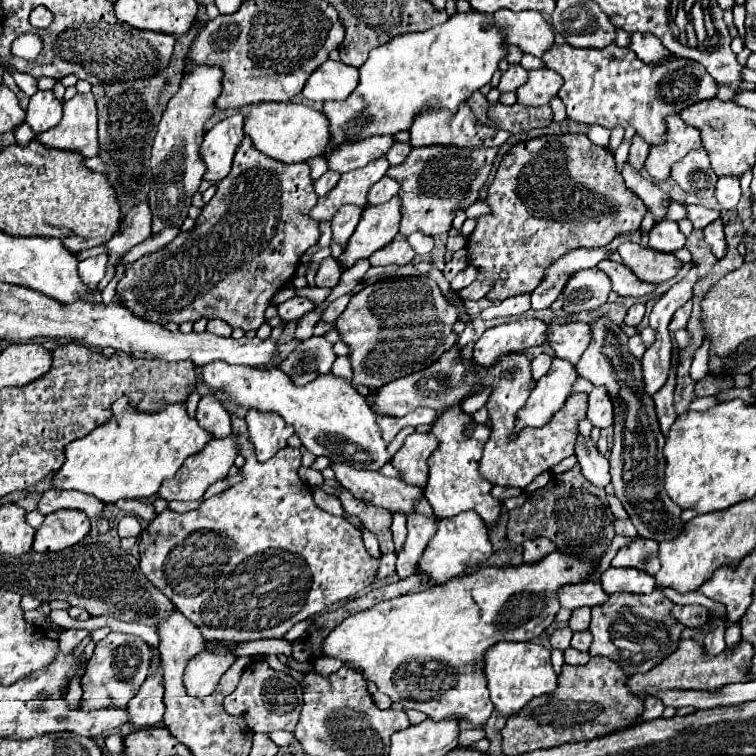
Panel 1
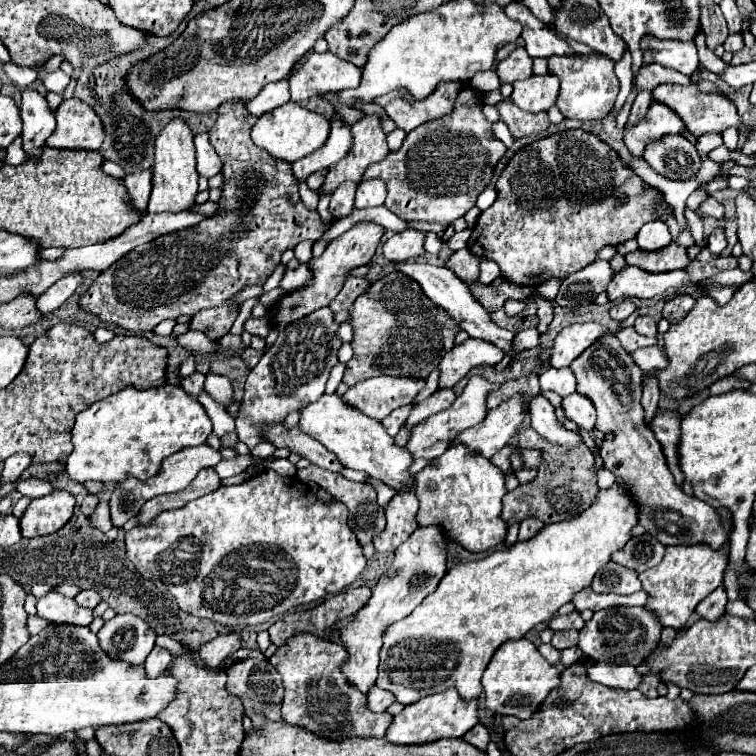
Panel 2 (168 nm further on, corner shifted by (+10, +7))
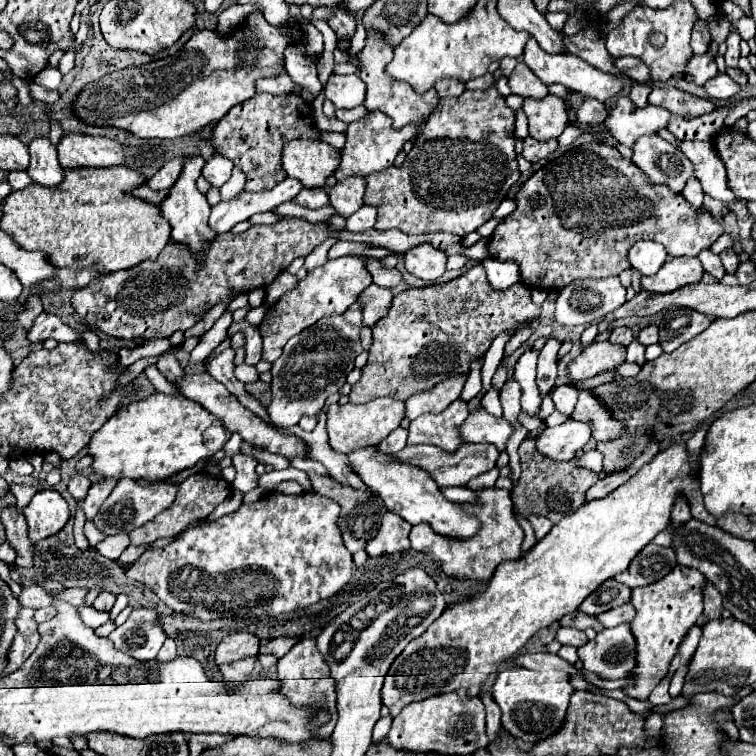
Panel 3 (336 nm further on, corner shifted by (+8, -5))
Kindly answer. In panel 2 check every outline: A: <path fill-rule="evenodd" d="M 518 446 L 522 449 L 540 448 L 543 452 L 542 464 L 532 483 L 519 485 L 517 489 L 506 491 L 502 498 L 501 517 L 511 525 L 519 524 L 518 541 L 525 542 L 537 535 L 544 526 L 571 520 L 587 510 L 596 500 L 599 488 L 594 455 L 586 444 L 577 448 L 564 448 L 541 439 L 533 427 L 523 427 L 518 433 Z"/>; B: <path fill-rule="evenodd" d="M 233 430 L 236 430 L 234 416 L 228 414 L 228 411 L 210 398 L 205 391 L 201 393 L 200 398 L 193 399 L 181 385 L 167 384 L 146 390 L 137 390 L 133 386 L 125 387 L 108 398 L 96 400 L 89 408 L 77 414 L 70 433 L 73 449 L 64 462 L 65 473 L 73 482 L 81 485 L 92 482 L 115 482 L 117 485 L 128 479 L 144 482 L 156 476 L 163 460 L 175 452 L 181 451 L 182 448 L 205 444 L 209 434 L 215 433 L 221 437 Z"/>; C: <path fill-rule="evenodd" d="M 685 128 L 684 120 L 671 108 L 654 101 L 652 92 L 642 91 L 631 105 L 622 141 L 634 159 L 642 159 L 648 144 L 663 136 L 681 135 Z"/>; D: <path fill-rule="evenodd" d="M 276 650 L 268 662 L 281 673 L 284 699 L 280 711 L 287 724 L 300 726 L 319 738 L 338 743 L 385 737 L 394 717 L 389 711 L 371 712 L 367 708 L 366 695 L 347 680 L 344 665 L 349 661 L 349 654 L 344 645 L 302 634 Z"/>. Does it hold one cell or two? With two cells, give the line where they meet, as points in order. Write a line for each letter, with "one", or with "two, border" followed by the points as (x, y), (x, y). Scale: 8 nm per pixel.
A: two, border (518, 523), (525, 517), (531, 516), (537, 518), (544, 525)
B: two, border (198, 399), (211, 421), (212, 432)
C: two, border (653, 100), (643, 118), (625, 130)
D: one

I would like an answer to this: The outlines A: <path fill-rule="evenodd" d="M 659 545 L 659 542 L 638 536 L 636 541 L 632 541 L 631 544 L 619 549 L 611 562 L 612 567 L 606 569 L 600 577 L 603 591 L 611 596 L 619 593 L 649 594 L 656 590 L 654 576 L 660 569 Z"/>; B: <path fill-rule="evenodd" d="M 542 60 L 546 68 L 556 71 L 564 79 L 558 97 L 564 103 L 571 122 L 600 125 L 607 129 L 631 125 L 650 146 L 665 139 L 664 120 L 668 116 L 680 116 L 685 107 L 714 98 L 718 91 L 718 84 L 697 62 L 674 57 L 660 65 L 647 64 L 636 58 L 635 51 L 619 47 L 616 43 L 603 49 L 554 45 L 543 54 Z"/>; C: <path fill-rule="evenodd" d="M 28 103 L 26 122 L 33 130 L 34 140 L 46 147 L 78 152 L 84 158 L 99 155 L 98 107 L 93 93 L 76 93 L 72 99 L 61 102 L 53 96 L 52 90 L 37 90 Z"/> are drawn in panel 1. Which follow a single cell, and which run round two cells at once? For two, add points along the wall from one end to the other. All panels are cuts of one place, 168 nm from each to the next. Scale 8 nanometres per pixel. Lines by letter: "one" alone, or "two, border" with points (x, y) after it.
A: two, border (612, 567), (639, 568), (653, 576)
B: one
C: two, border (62, 102), (59, 121), (54, 126), (34, 136)

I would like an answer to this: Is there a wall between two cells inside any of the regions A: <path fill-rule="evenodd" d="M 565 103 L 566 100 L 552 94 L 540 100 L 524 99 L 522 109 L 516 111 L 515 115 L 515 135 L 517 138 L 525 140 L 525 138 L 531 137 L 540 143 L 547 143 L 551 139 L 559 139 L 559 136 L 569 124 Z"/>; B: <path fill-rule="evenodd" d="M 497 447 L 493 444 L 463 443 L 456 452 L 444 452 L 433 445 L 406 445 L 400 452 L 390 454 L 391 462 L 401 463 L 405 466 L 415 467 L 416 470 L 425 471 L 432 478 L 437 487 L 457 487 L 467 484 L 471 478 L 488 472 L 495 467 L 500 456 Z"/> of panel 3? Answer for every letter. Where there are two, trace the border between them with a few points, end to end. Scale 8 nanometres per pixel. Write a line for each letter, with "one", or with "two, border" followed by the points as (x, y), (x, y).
A: two, border (522, 109), (527, 118), (529, 136)
B: one

